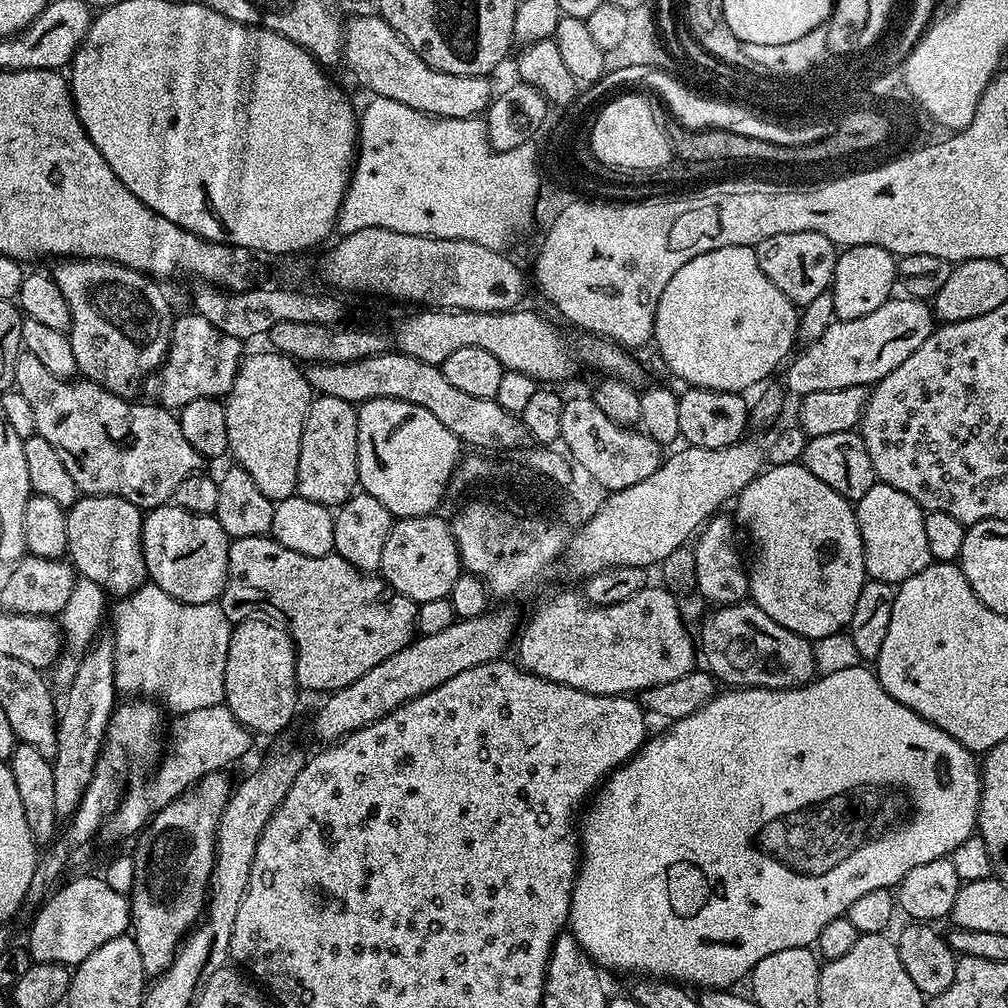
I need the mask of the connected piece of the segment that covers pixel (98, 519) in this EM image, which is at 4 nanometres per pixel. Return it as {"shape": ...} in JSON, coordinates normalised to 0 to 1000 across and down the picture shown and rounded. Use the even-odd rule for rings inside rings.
{"shape":[[[84,492],[66,505],[66,555],[82,574],[102,583],[108,592],[126,593],[145,578],[141,522],[143,512],[120,492]]]}

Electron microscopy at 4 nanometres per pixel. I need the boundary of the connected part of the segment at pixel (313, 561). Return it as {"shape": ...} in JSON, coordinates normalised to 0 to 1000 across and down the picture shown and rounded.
{"shape":[[[269,531],[236,534],[227,539],[226,576],[222,578],[222,588],[216,598],[231,620],[251,613],[281,616],[294,642],[294,678],[310,687],[328,688],[347,681],[347,677],[355,677],[355,673],[371,665],[375,657],[383,657],[383,653],[409,638],[415,627],[415,600],[392,587],[384,575],[373,569],[359,568],[347,562],[343,554],[332,550],[308,554],[296,550],[296,546],[284,546],[284,542],[271,536]]]}

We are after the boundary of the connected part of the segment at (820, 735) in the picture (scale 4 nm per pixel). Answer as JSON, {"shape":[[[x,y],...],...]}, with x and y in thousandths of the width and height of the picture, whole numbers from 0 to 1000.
{"shape":[[[850,661],[845,664],[828,666],[817,670],[811,670],[805,679],[797,679],[794,683],[728,683],[723,682],[715,686],[696,704],[685,708],[676,714],[668,714],[662,719],[660,726],[655,726],[651,731],[640,733],[639,739],[623,753],[623,757],[611,763],[600,773],[597,781],[590,787],[589,793],[578,803],[577,810],[579,814],[573,817],[573,836],[577,846],[575,850],[575,864],[571,867],[569,883],[567,884],[567,894],[565,895],[565,907],[563,917],[567,930],[577,938],[579,945],[584,948],[596,961],[608,960],[611,964],[635,964],[639,970],[658,970],[664,974],[674,974],[679,978],[691,976],[691,981],[701,982],[704,980],[716,980],[719,982],[730,978],[734,971],[741,969],[756,950],[763,946],[769,946],[772,942],[784,942],[785,940],[801,940],[809,938],[812,927],[815,927],[815,919],[819,915],[827,915],[827,911],[838,908],[855,887],[863,887],[863,883],[872,881],[888,882],[907,859],[915,859],[915,855],[927,855],[928,853],[938,852],[958,831],[962,831],[969,824],[968,813],[970,812],[970,800],[972,799],[972,758],[969,751],[960,745],[958,740],[954,740],[942,728],[931,724],[919,712],[907,708],[895,696],[891,696],[873,679],[873,674],[868,666],[861,661]]]}

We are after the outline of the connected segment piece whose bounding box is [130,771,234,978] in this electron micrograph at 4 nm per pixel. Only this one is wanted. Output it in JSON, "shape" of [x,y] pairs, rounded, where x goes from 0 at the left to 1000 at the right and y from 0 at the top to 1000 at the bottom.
{"shape":[[[221,765],[204,768],[153,809],[142,824],[134,830],[135,842],[130,842],[129,845],[133,855],[133,879],[129,886],[129,928],[137,938],[137,946],[141,946],[144,969],[160,968],[168,960],[183,930],[194,920],[204,904],[210,864],[214,858],[214,821],[218,817],[220,804],[224,804],[232,781],[231,775],[226,775],[222,770],[224,769]]]}

